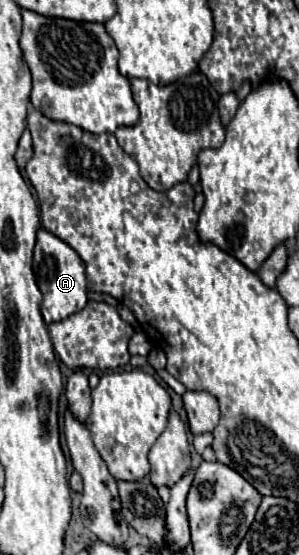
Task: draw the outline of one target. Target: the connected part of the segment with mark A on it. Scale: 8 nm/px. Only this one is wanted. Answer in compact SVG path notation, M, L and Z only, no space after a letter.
M46 228L38 230L36 248L34 248L34 274L36 274L38 288L44 294L42 316L44 316L46 324L64 320L70 314L74 314L86 306L88 290L86 290L84 262L66 242L62 242L58 236L48 232Z

